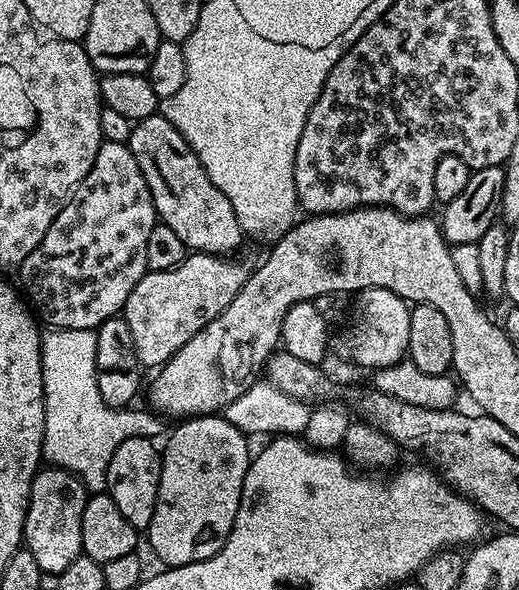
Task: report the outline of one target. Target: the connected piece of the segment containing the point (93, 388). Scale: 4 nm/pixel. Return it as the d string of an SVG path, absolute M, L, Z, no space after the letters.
M46 328L41 335L41 366L43 367L43 395L45 396L45 430L43 431L44 460L50 466L65 469L83 482L90 494L106 492L107 467L115 447L132 437L144 437L147 417L136 413L136 408L112 409L99 396L99 383L95 383L95 343L97 335L91 329Z

